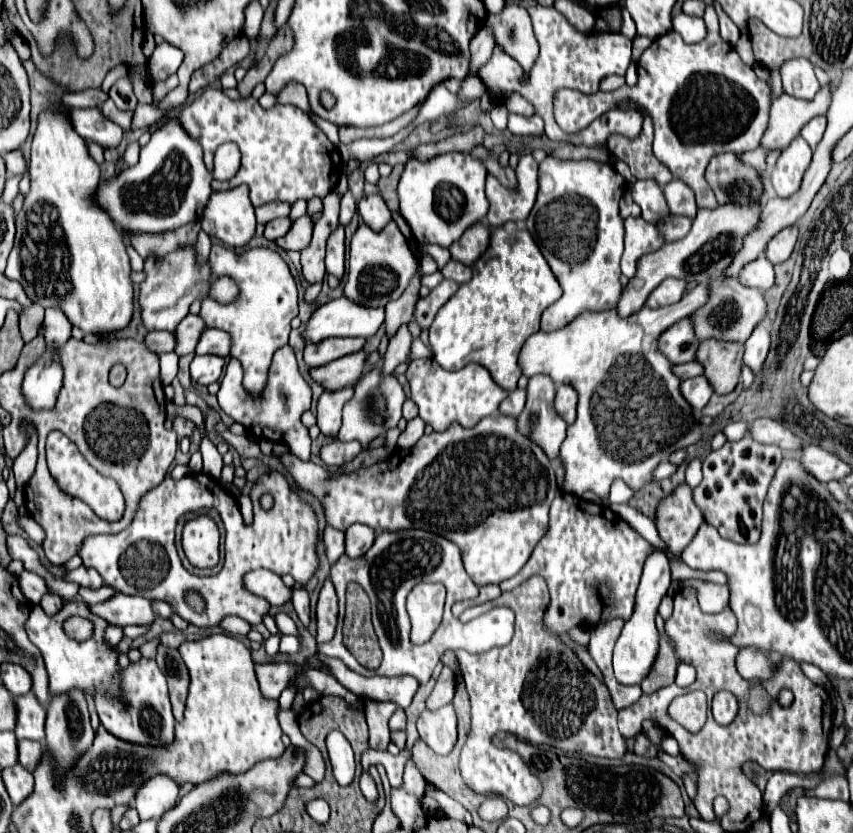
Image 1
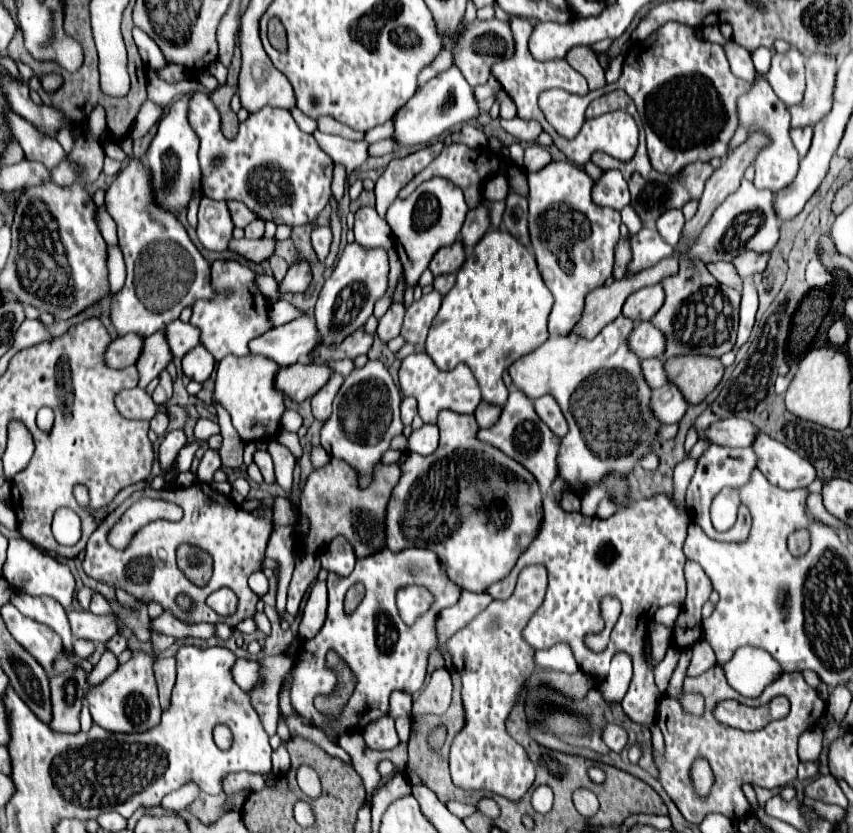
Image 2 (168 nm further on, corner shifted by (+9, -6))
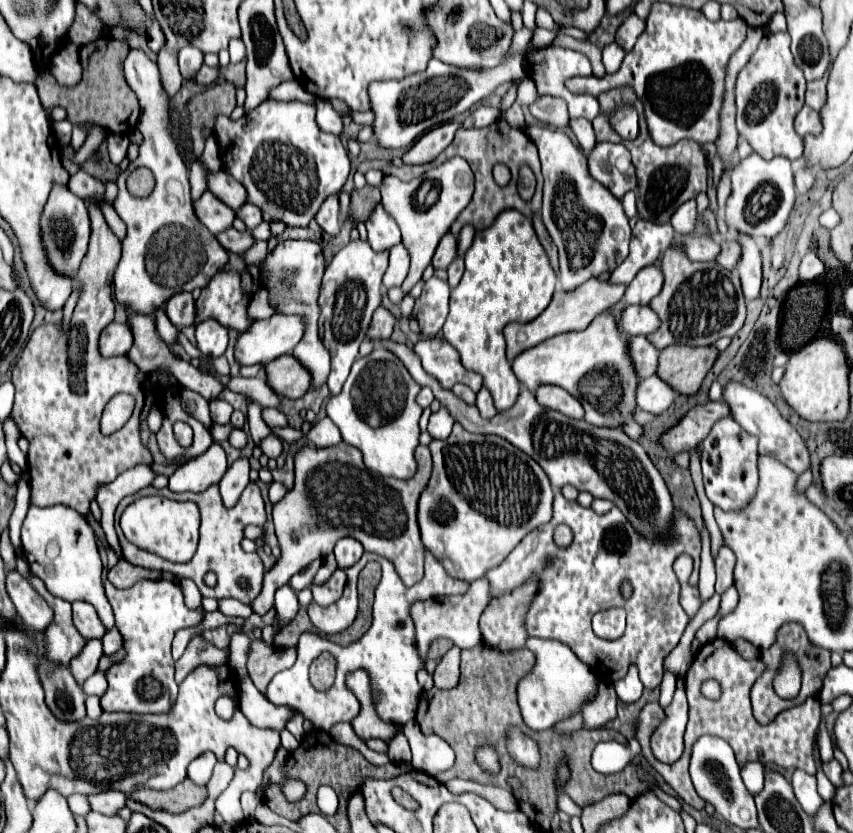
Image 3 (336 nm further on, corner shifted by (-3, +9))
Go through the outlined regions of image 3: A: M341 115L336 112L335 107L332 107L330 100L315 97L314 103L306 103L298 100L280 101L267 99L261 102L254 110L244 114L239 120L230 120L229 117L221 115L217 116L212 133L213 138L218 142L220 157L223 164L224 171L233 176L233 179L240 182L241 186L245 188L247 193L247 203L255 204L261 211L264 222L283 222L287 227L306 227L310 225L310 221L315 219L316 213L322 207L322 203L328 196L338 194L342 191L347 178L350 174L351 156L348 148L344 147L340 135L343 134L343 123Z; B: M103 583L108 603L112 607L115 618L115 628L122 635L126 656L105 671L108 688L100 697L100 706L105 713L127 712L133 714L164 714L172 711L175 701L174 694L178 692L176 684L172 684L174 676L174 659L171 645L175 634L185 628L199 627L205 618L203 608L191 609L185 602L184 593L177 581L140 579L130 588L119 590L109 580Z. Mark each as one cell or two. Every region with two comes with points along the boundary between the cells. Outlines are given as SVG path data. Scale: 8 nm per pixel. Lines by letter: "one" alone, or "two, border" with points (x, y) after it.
A: two, border (313, 103), (315, 122), (324, 131), (334, 133), (339, 137)
B: one

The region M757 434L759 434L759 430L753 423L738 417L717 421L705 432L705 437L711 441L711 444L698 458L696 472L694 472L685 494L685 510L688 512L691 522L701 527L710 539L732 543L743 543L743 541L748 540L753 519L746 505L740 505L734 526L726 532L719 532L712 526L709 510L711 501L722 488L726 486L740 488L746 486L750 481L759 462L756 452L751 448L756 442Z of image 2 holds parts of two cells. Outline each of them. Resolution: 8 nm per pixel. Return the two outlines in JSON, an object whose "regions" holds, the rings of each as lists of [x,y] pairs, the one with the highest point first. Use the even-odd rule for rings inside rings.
{"regions":[[[[730,417],[717,421],[705,432],[705,437],[711,444],[724,447],[744,448],[753,447],[756,436],[759,434],[758,428],[738,417]]],[[[710,444],[704,454],[698,458],[696,472],[694,472],[685,494],[685,510],[688,512],[691,522],[701,527],[710,539],[732,543],[743,543],[743,541],[748,540],[753,519],[746,505],[740,505],[734,526],[726,532],[719,532],[712,526],[709,510],[711,501],[722,488],[726,486],[732,488],[746,486],[751,479],[752,473],[758,467],[758,462],[756,452],[750,447],[734,448],[716,444]]]]}

